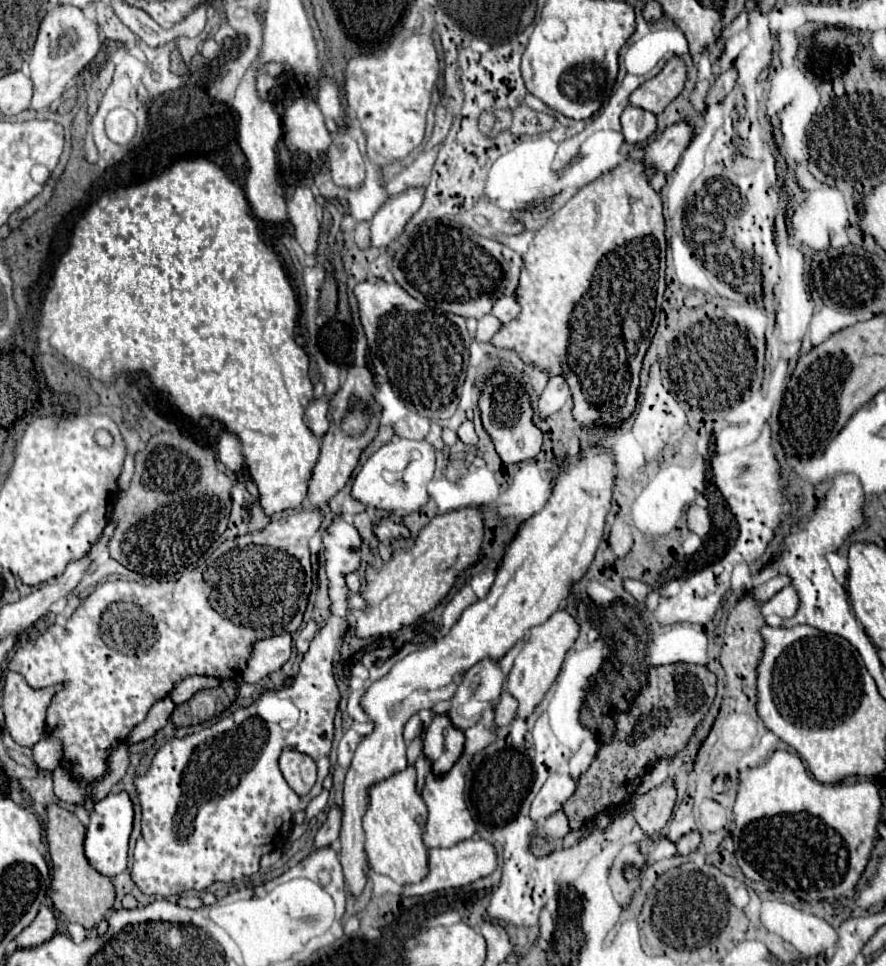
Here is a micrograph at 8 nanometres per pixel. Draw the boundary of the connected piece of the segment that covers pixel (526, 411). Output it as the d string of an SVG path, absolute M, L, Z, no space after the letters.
M493 371L481 389L479 411L481 411L483 427L489 433L495 445L495 451L505 463L517 463L523 459L531 459L539 453L541 443L543 443L543 433L533 423L531 397L525 395L517 379L505 375L503 371Z

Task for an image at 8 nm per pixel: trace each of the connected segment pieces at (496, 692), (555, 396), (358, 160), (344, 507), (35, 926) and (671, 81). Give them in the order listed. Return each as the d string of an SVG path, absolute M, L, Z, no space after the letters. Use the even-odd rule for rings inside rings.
M485 659L479 661L469 673L465 673L459 691L451 701L451 709L447 714L459 729L467 729L475 725L493 710L499 701L507 675L503 673L499 661Z
M551 375L545 391L539 397L539 413L541 413L541 417L545 419L545 417L553 415L555 411L559 411L567 403L569 395L571 395L571 389L569 389L567 379L563 375Z
M347 133L335 137L327 157L329 157L329 171L337 187L349 191L349 189L359 189L363 185L365 163L357 149L357 143Z
M351 481L329 501L329 507L331 507L331 511L333 513L337 513L337 515L355 515L355 513L361 513L361 511L365 511L365 503L361 503L361 501L357 501L357 499L353 499L353 495L351 495Z
M43 905L39 909L35 921L17 935L17 943L19 943L19 947L37 947L37 945L45 943L47 939L51 939L55 935L55 931L57 931L55 913Z
M675 55L671 57L659 75L645 81L639 89L635 89L629 97L631 105L643 107L645 111L651 111L659 115L683 89L687 81L687 65L685 57Z

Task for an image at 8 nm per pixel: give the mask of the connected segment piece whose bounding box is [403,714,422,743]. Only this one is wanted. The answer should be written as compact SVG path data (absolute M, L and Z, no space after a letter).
M417 714L413 715L407 723L405 723L405 729L403 729L403 737L405 737L405 741L409 743L415 735L417 735L417 731L420 731L422 727L422 721L417 717Z

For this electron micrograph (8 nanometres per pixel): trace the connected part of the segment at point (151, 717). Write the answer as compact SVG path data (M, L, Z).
M165 697L165 699L157 701L151 707L147 719L141 725L137 725L137 729L133 729L133 733L129 733L127 743L141 743L141 741L153 737L159 729L163 729L167 725L173 709L175 709L175 703L171 701L171 697Z

